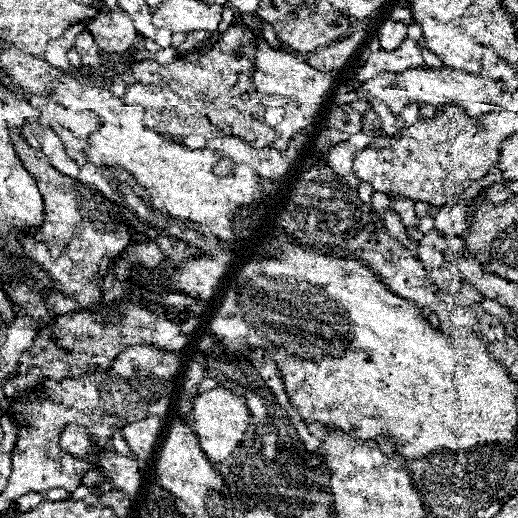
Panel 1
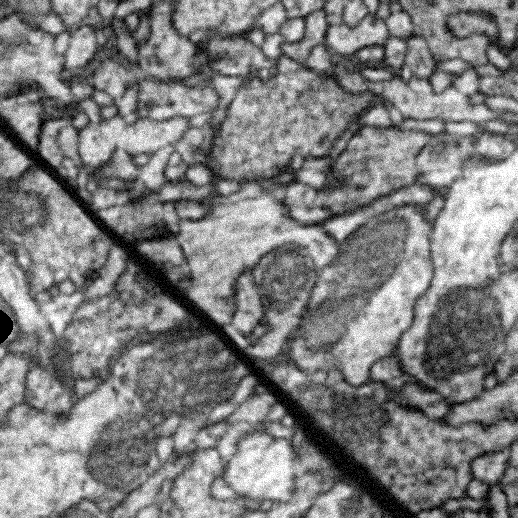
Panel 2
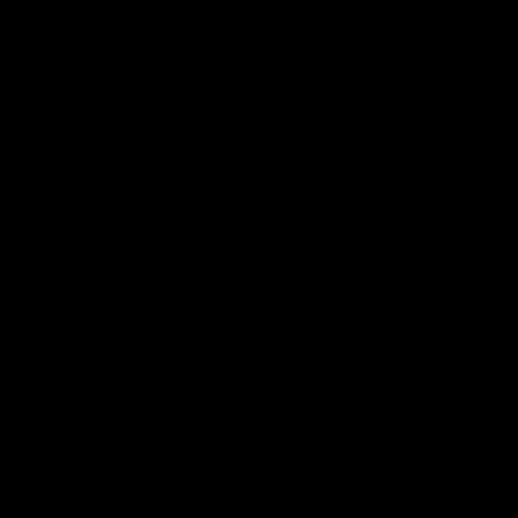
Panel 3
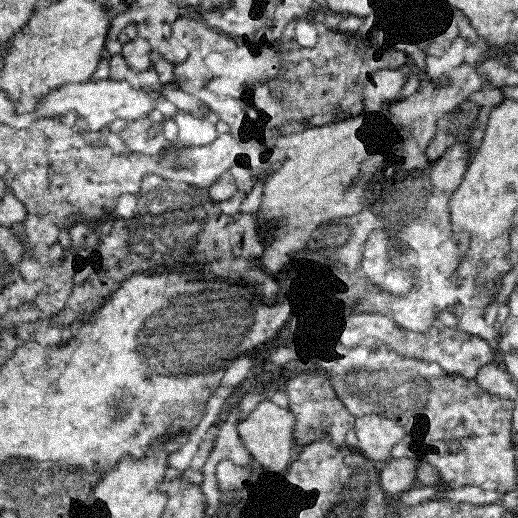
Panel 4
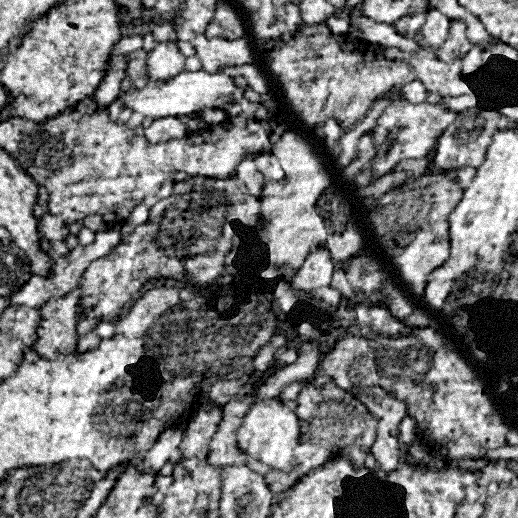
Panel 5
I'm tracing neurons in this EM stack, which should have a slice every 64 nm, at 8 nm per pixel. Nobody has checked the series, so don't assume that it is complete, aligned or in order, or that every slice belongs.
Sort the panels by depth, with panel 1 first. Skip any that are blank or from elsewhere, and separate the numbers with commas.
1, 4, 5, 2

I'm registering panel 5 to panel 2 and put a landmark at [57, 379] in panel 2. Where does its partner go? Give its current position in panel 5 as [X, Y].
[63, 333]

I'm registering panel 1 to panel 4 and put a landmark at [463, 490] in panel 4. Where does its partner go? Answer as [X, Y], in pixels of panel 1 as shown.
[63, 491]

